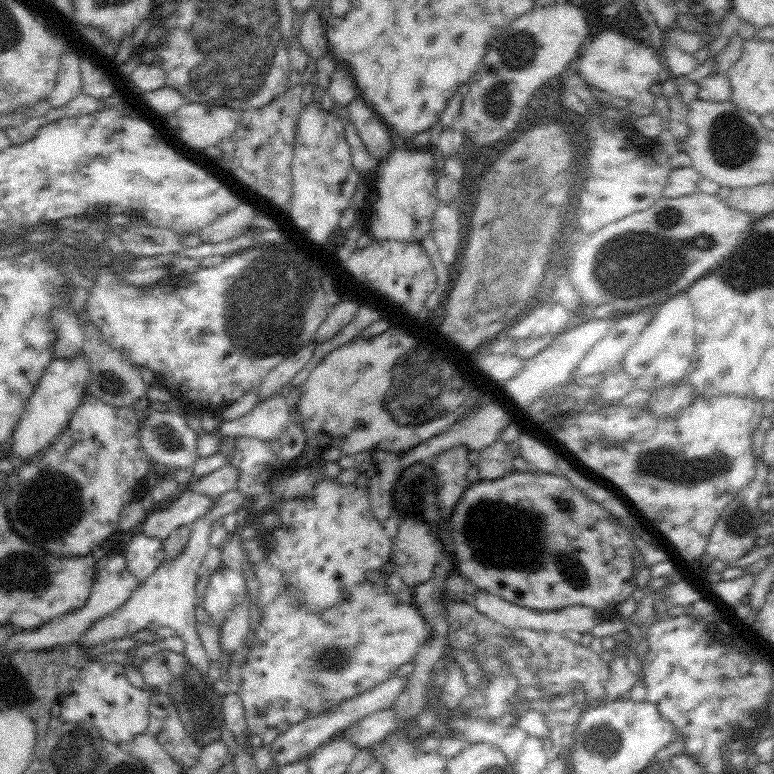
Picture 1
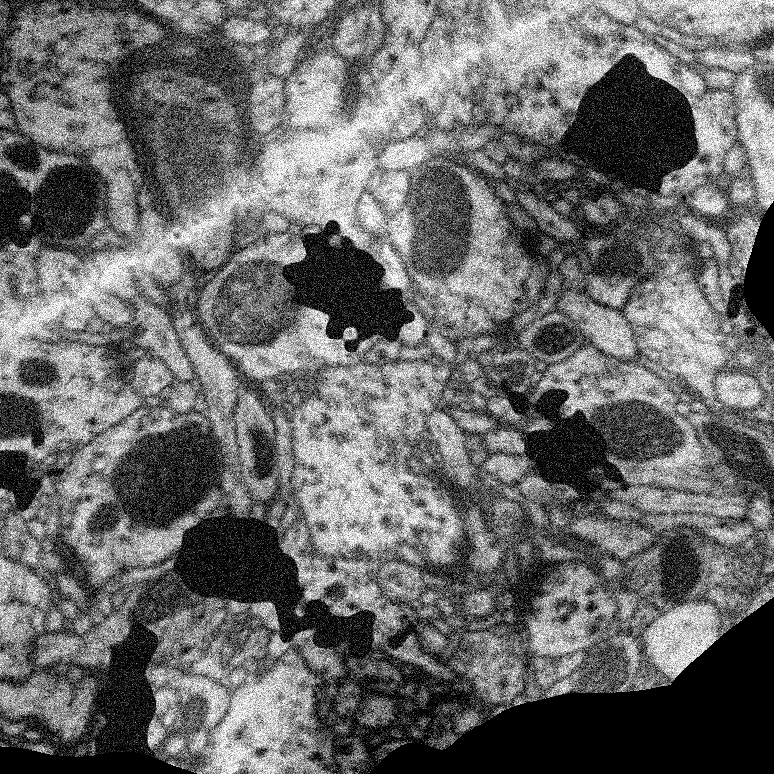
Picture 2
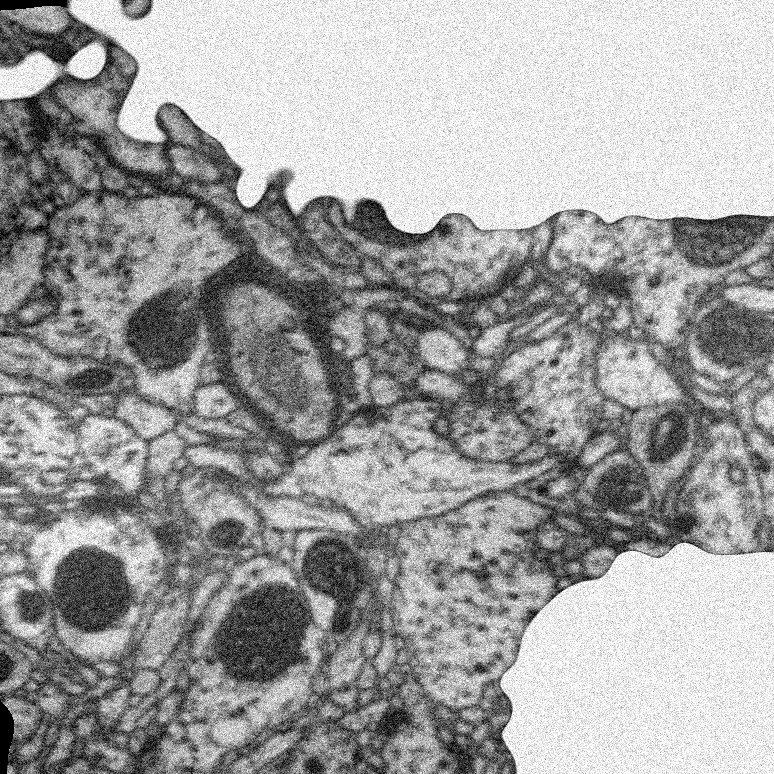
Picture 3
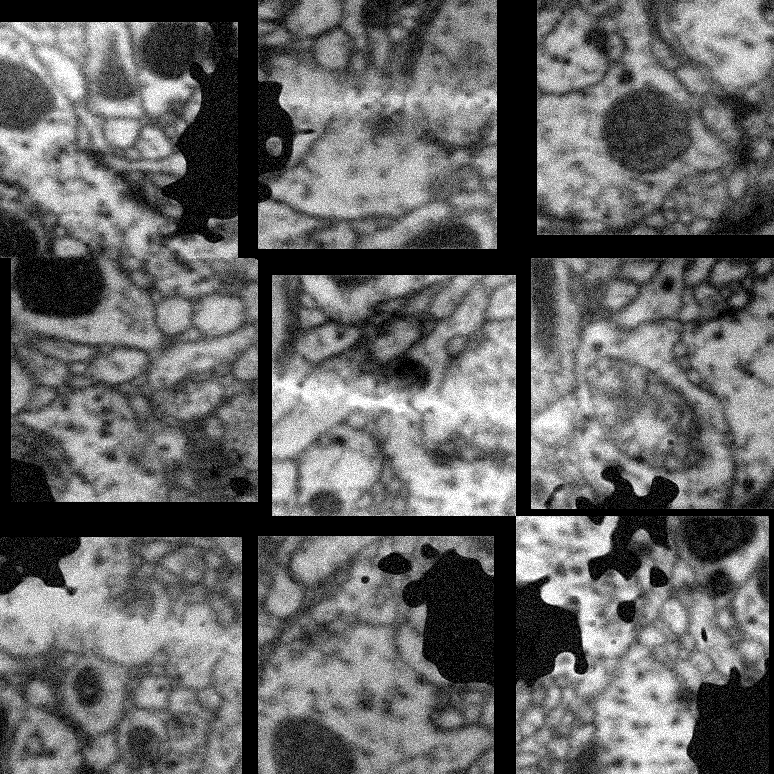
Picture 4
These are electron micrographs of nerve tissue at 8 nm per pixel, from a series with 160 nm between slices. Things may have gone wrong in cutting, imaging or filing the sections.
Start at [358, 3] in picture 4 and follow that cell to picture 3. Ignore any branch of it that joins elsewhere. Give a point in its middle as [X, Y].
[384, 390]

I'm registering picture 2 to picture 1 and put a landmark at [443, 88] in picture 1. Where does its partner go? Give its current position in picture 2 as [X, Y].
[266, 2]

